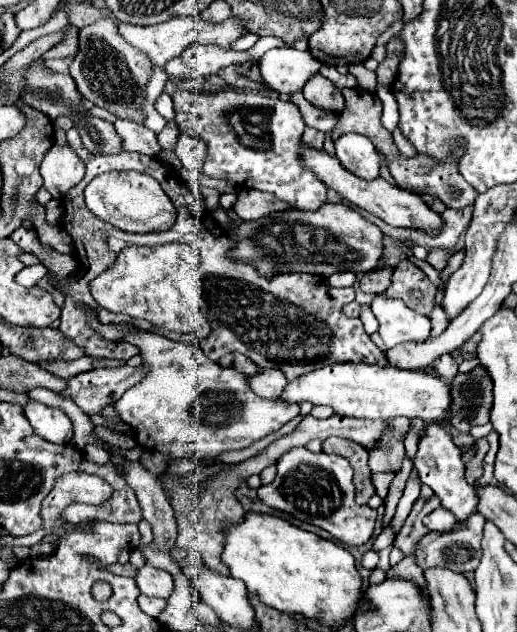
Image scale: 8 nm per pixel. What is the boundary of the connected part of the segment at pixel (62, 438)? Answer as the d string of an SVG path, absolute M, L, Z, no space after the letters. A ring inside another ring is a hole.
M35 400L25 404L25 416L31 422L31 428L43 440L53 444L69 444L73 438L73 424L61 408L49 408Z

